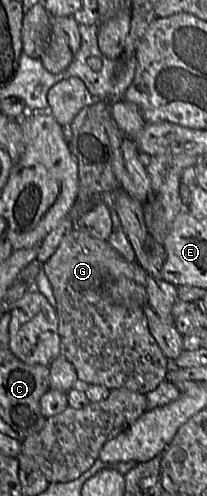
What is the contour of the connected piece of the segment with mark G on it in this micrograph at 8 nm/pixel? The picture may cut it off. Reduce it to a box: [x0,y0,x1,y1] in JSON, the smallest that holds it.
[42,230,171,394]

